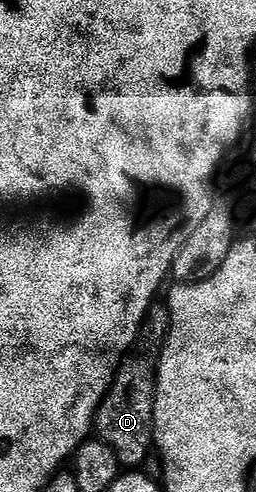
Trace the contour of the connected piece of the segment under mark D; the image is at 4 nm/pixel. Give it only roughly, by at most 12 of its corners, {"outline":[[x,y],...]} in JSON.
{"outline":[[150,305],[96,432],[134,470],[151,459],[170,310]]}

